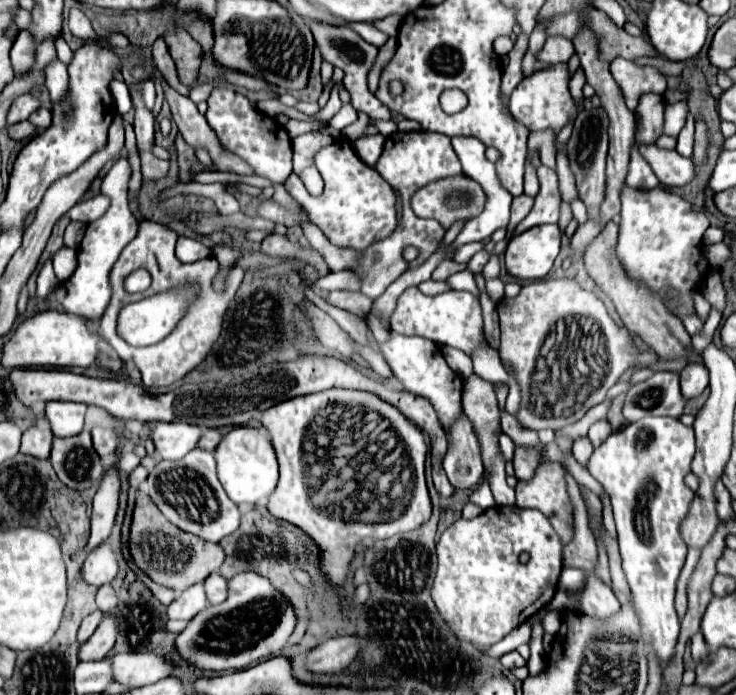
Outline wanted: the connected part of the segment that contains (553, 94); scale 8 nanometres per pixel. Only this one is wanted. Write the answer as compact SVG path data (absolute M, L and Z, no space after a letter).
M567 62L551 64L545 70L539 70L529 78L523 78L521 84L513 90L509 100L509 110L515 116L515 120L519 120L519 124L523 124L529 132L553 130L557 134L565 124L575 120L577 114L583 110L583 100L575 102L569 92L569 78L571 76L569 76Z

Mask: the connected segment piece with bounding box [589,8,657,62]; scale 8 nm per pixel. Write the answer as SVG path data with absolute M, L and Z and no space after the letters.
M591 8L589 24L601 36L601 56L609 62L617 56L623 56L627 60L635 60L643 56L657 56L655 48L651 48L649 42L645 42L641 36L629 36L603 10Z

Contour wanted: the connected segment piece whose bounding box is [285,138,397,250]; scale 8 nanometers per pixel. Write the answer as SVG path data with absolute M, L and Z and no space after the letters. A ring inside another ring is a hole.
M337 140L331 146L323 148L315 156L317 170L325 180L325 190L321 196L311 196L299 176L291 174L285 180L287 192L307 210L311 222L315 222L327 240L335 246L363 250L383 238L387 238L397 228L395 214L395 194L393 188L381 178L375 168L365 166L365 162L355 154L351 142ZM363 228L365 228L365 246L363 246Z

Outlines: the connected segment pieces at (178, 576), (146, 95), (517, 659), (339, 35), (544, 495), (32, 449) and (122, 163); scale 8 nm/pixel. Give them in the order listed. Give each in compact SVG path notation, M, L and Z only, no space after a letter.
M137 492L135 498L129 530L129 554L139 570L145 572L153 582L181 592L197 582L203 582L207 574L219 570L219 566L223 564L223 550L219 544L203 542L193 534L181 532L175 524L167 522L163 514L159 514L159 510L155 510L153 502L143 492Z
M145 80L145 82L143 82L143 100L145 100L147 108L153 108L153 106L155 106L155 98L157 98L155 84L153 84L151 80Z
M509 652L509 654L501 656L501 664L505 668L519 668L519 666L525 666L525 660L521 658L519 652Z
M309 20L311 32L315 36L315 44L321 50L321 56L325 62L331 62L333 66L339 66L345 72L345 88L351 92L351 104L355 110L365 112L371 120L391 120L391 112L383 102L379 102L367 88L367 72L371 70L371 64L377 56L377 48L369 42L365 42L357 32L353 32L347 24L325 24L317 20Z
M543 462L531 480L519 480L515 486L519 508L541 510L557 534L567 544L573 538L573 504L569 500L563 468L557 462Z
M31 426L29 430L23 432L21 438L21 452L29 454L33 458L49 458L53 434L49 428L43 426Z
M121 156L113 168L107 172L101 184L101 194L111 198L109 210L95 222L87 226L85 238L77 250L77 268L71 274L69 280L61 282L55 290L57 300L63 304L63 308L75 316L87 318L87 320L99 320L111 300L111 288L109 288L109 272L111 266L117 262L121 250L135 238L137 234L137 218L129 210L127 202L127 190L129 190L129 178L131 178L131 164L127 156Z

